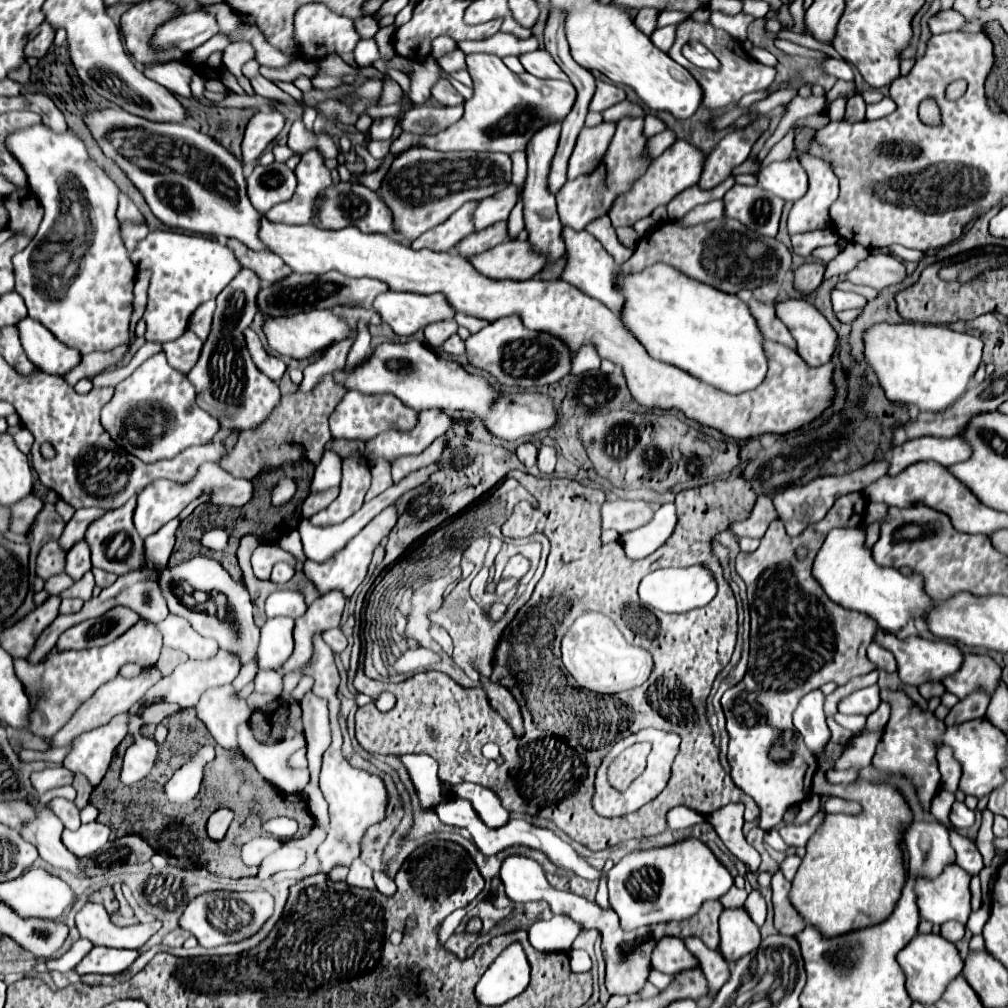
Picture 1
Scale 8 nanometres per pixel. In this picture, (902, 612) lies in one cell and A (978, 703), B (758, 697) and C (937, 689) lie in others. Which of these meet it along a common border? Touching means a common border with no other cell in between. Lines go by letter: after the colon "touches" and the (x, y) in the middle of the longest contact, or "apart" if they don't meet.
A: apart
B: touches (837, 602)
C: apart

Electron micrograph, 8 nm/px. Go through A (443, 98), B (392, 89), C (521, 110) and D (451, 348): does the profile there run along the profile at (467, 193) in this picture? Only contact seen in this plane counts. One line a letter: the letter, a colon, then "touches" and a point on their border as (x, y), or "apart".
A: apart
B: apart
C: touches (452, 151)
D: apart

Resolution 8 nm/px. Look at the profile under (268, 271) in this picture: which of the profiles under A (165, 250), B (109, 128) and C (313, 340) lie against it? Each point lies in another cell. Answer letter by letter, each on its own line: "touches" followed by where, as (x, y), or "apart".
A: touches (233, 253)
B: touches (243, 243)
C: apart

